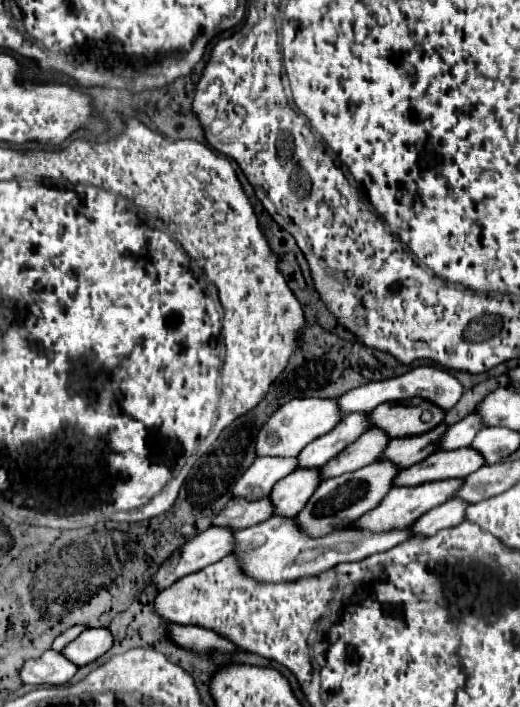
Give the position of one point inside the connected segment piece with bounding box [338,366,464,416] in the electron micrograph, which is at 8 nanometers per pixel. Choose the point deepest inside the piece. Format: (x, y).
(438, 385)

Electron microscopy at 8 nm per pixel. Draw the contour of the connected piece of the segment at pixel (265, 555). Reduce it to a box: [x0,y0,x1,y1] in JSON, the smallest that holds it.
[236,516,412,582]

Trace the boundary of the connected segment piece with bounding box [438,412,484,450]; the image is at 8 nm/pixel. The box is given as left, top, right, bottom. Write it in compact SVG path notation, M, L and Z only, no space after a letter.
M474 412L474 414L468 414L464 420L448 426L446 434L442 436L438 448L440 450L456 450L456 448L464 448L464 446L470 446L474 436L484 428L484 420L480 420L480 416Z

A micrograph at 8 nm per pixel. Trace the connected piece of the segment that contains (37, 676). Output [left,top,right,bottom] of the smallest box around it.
[22,650,78,686]

